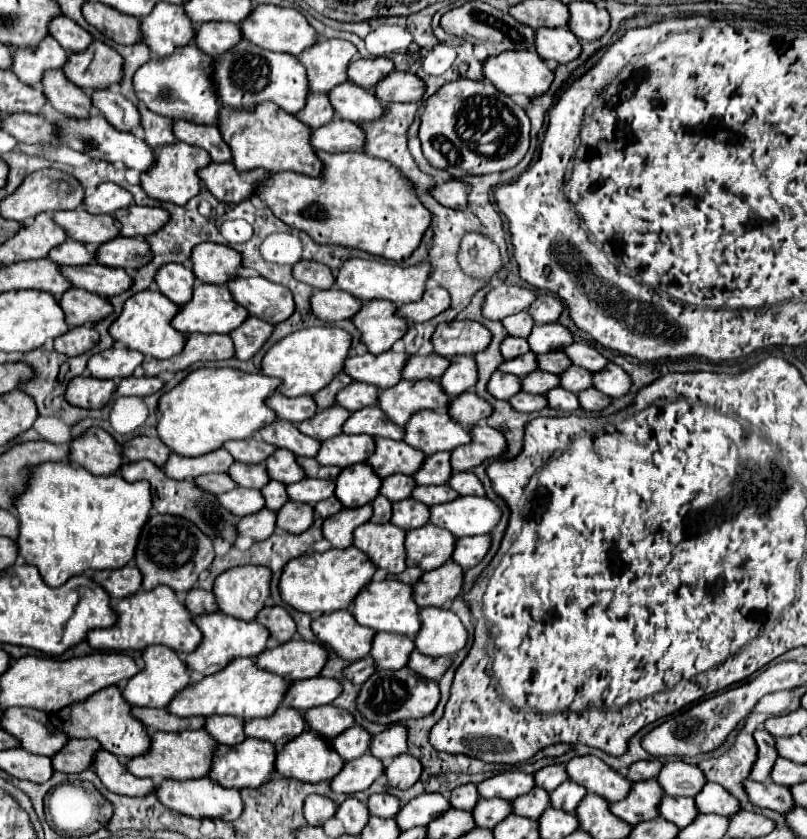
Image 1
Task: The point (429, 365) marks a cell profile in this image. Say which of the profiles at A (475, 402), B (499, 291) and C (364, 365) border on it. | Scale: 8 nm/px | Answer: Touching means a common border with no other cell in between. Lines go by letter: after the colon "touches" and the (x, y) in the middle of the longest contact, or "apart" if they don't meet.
A: apart
B: apart
C: touches (402, 367)

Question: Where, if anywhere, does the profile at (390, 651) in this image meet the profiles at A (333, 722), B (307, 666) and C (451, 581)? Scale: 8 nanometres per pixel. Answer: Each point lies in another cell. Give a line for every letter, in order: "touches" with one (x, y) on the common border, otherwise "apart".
A: apart
B: apart
C: apart

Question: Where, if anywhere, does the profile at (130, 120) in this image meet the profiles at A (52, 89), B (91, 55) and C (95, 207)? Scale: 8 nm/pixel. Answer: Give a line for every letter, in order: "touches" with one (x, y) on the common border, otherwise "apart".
A: touches (92, 100)
B: touches (104, 89)
C: apart

